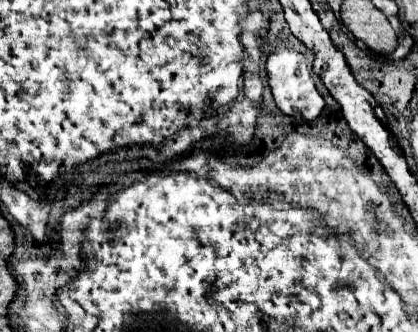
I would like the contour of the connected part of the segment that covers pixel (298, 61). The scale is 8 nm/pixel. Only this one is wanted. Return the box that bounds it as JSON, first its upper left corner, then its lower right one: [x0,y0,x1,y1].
[267,41,325,121]

